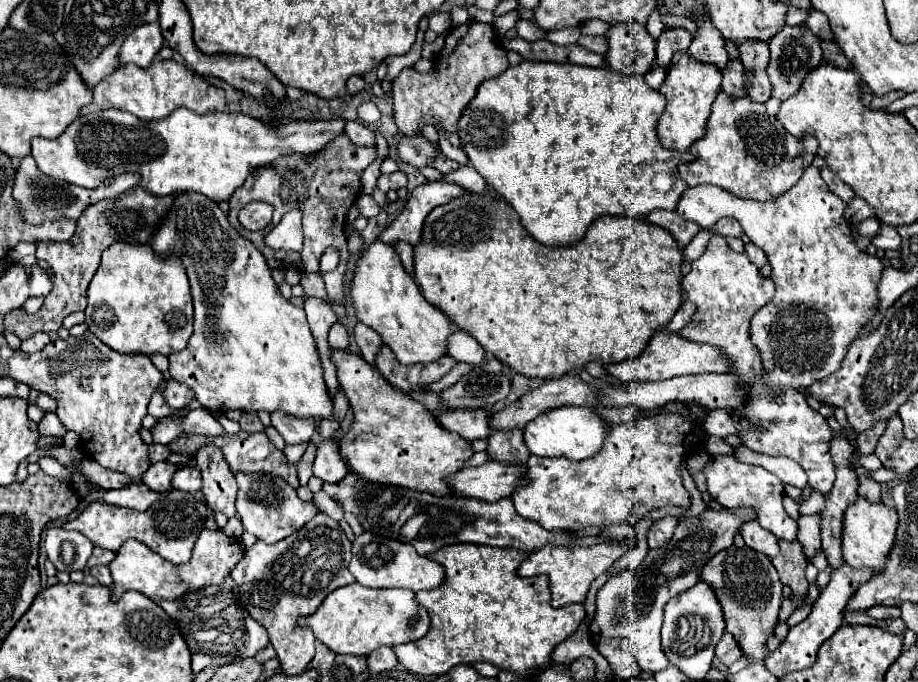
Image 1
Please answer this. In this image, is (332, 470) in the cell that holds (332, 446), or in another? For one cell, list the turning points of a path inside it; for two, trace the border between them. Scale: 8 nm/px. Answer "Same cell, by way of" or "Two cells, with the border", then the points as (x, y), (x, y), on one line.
Same cell, by way of (332, 458)

